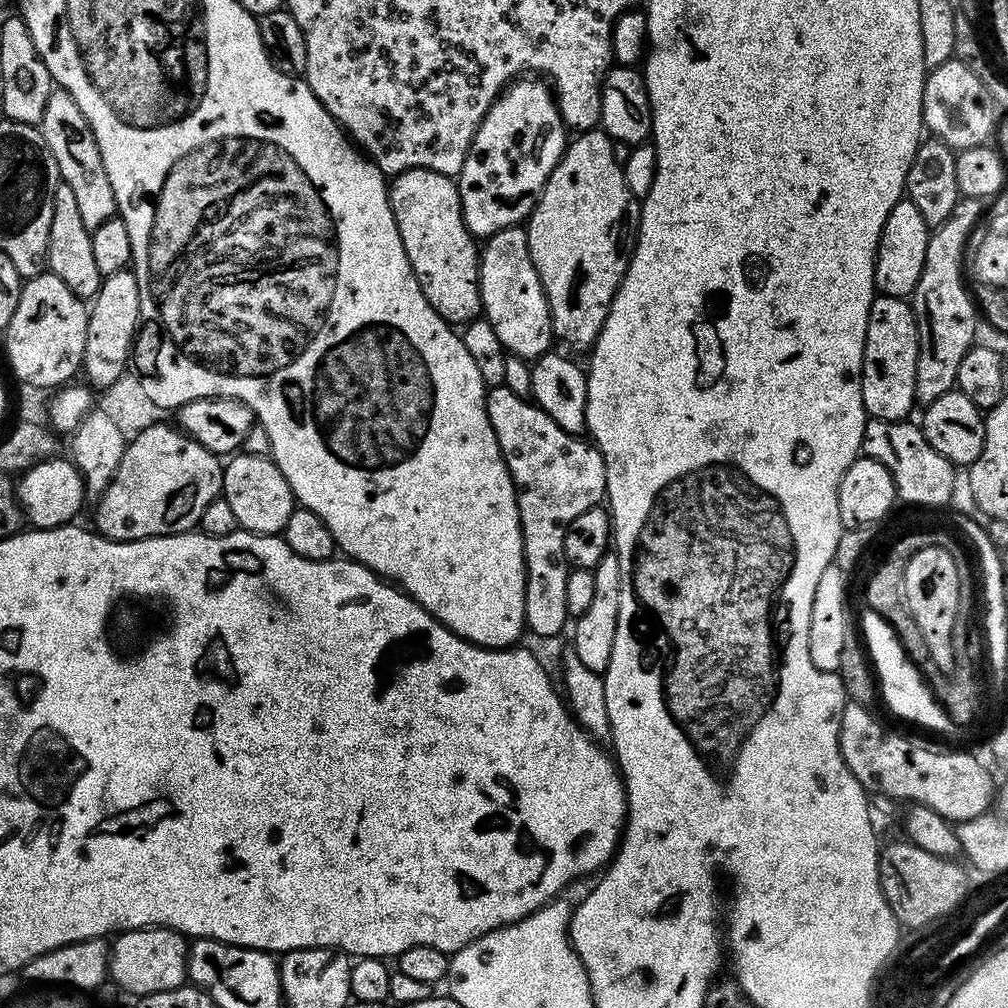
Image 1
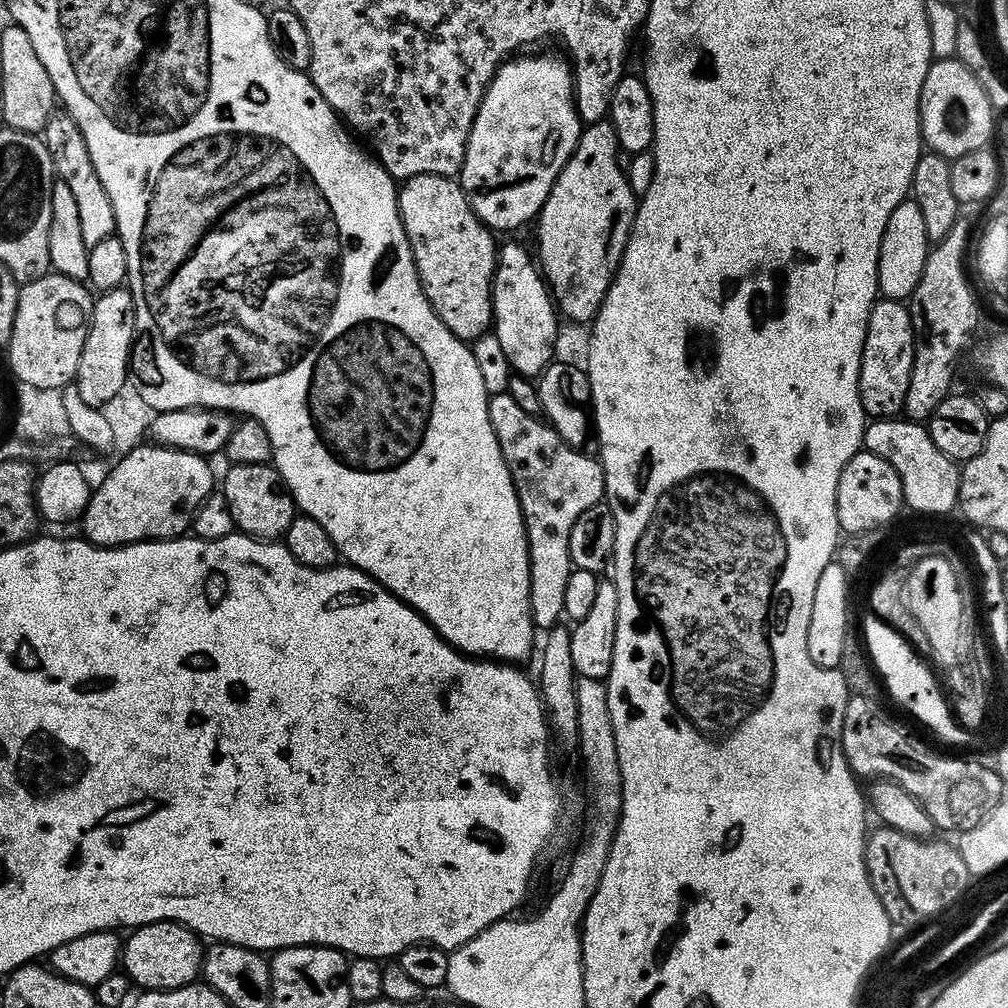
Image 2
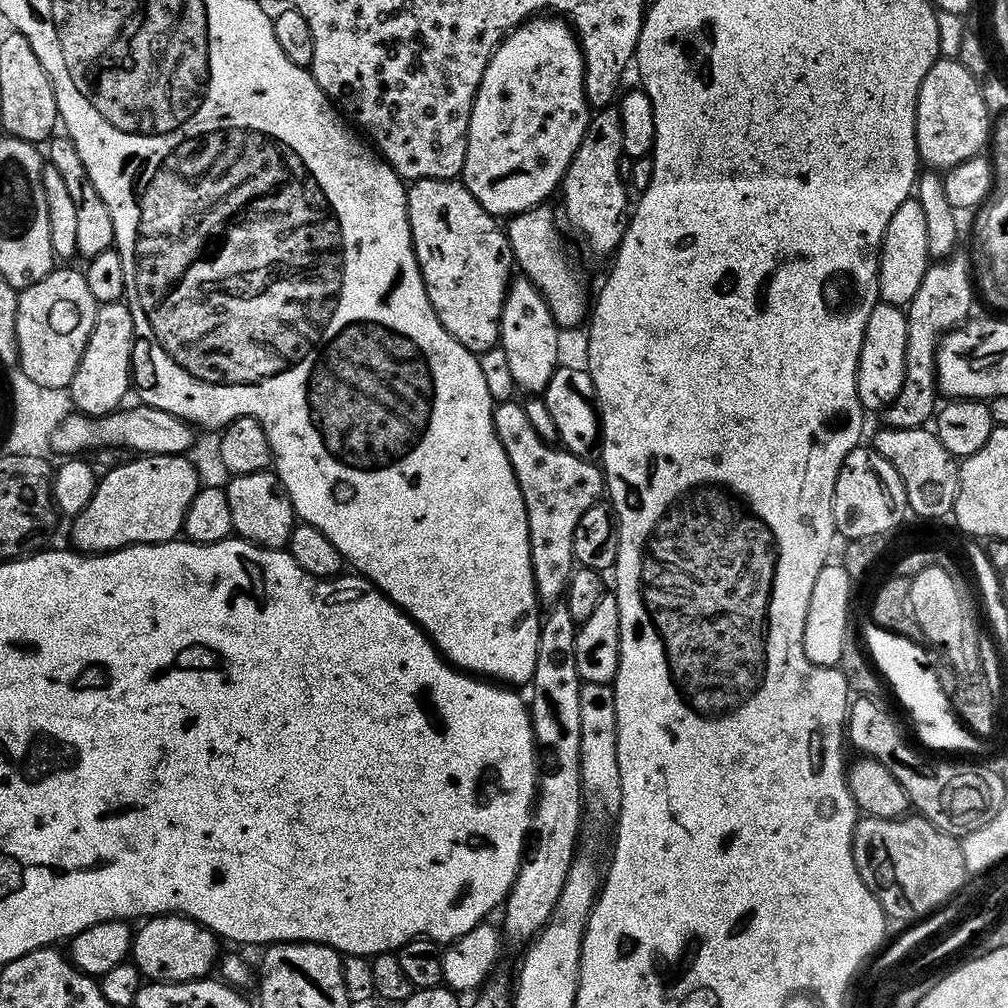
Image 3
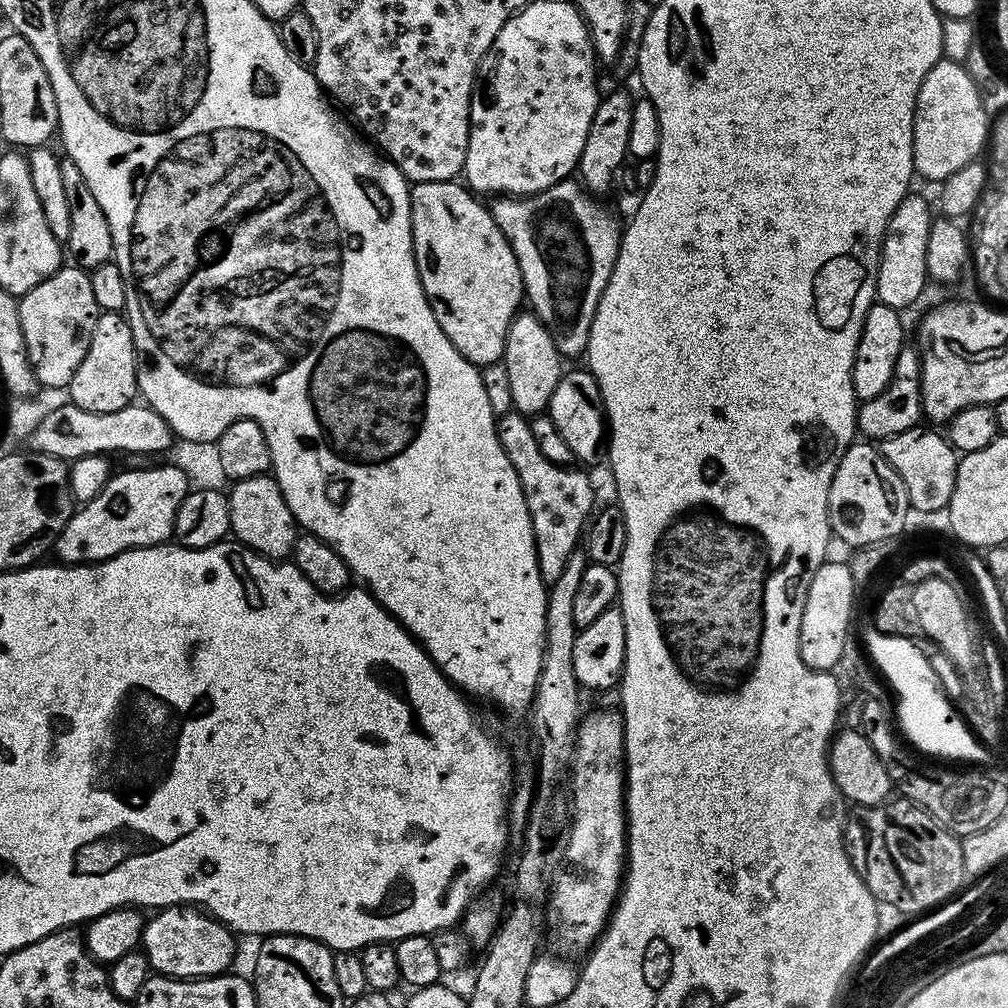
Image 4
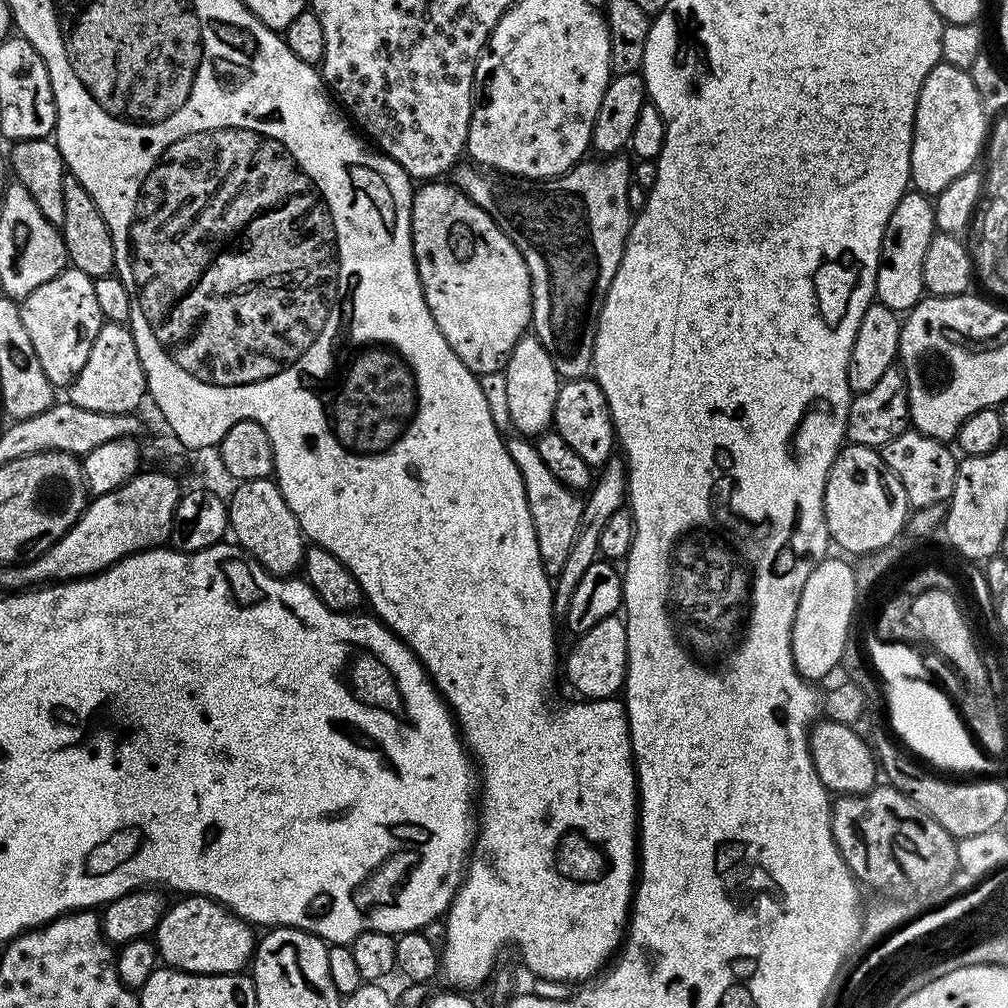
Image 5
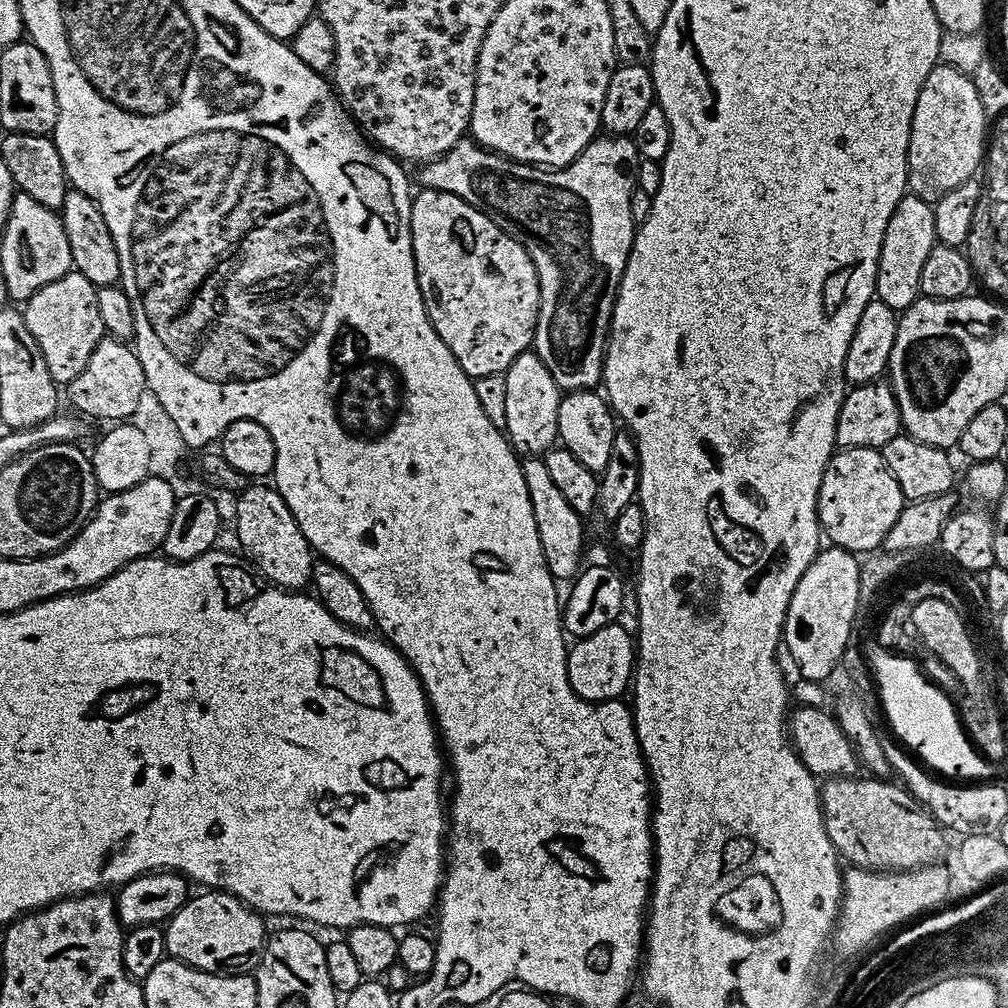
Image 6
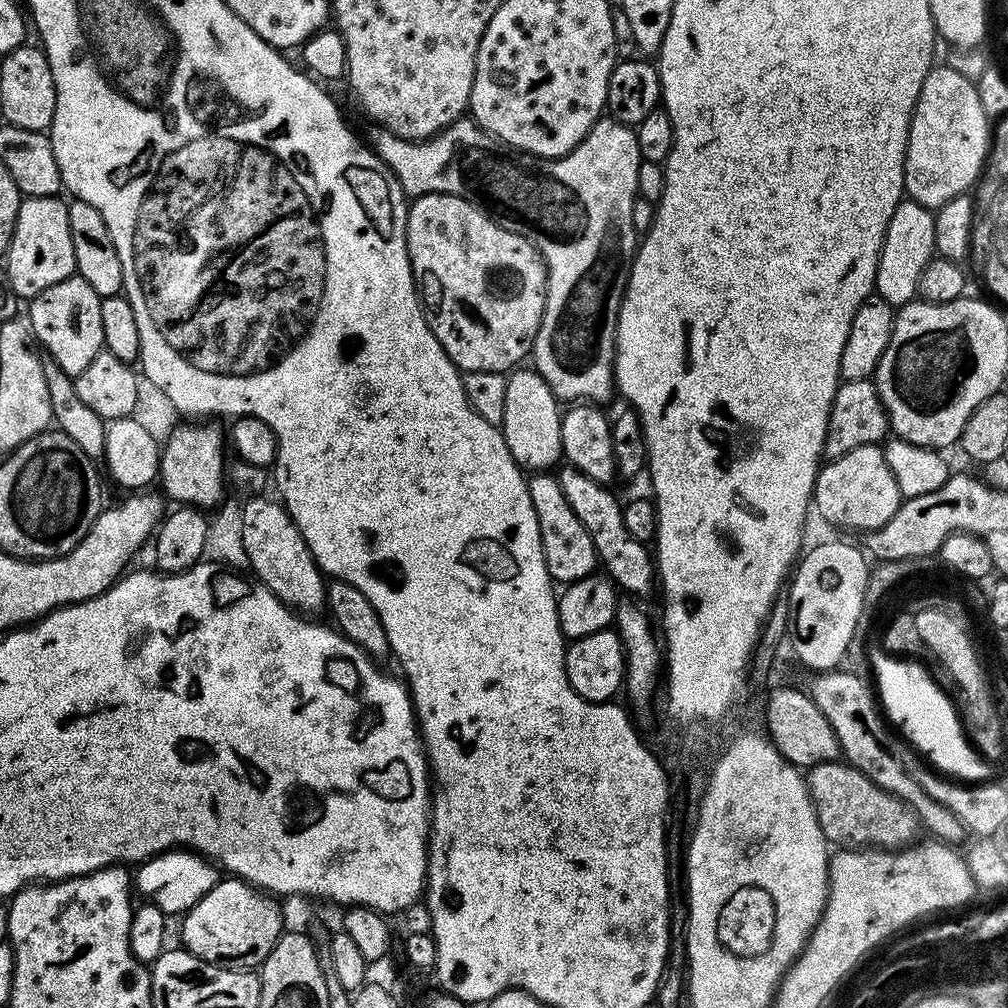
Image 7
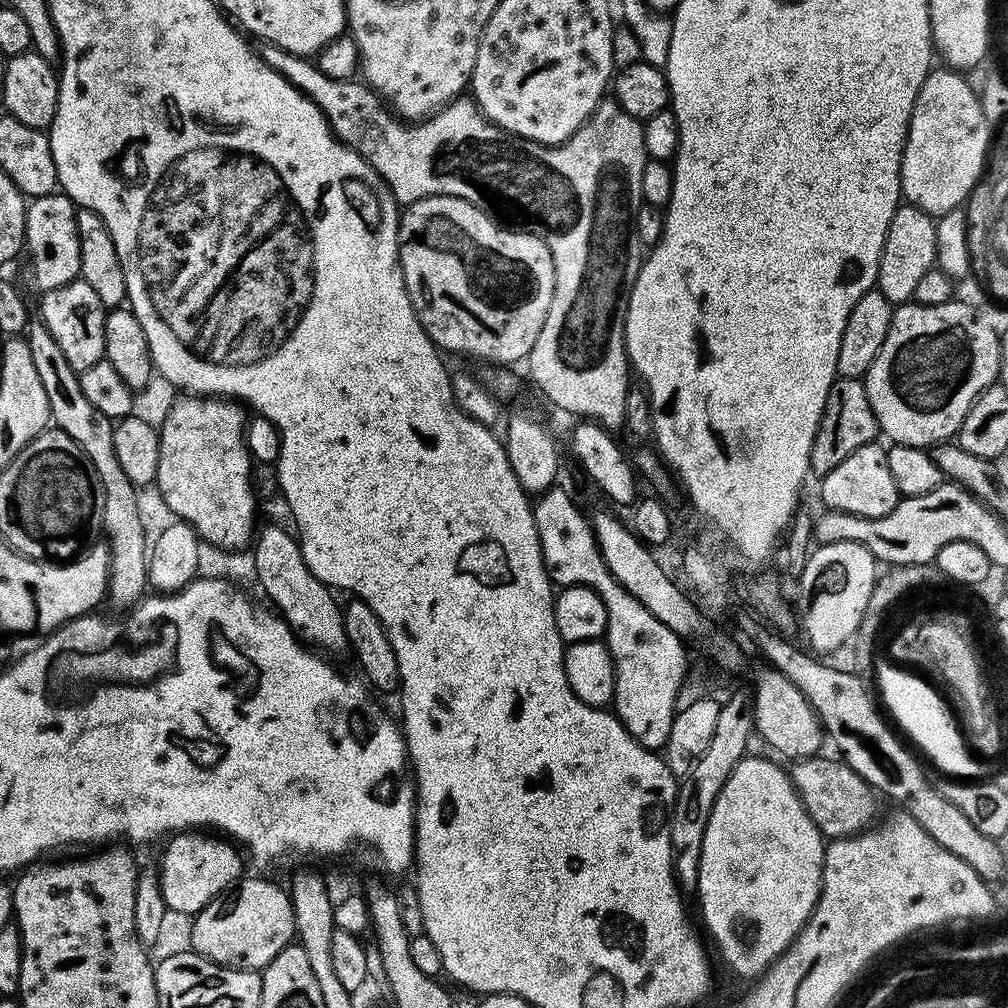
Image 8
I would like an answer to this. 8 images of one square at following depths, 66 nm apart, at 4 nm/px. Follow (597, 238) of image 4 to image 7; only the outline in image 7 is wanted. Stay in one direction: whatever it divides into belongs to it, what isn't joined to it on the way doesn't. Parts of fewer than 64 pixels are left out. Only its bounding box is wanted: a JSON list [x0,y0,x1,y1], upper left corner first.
[366,118,642,402]

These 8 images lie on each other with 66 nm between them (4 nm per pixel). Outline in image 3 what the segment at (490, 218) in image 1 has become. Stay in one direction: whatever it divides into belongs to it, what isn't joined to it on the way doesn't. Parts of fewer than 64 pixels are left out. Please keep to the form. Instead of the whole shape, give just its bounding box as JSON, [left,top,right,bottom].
[462,14,590,218]

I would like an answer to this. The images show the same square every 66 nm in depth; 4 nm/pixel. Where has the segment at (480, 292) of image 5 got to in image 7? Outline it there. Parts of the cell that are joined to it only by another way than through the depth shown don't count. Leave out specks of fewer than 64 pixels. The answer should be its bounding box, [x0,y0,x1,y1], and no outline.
[406,192,548,373]

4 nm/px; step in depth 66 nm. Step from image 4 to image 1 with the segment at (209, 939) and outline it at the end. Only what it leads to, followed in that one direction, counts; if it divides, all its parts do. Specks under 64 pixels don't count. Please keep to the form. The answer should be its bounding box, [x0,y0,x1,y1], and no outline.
[108,928,186,998]

